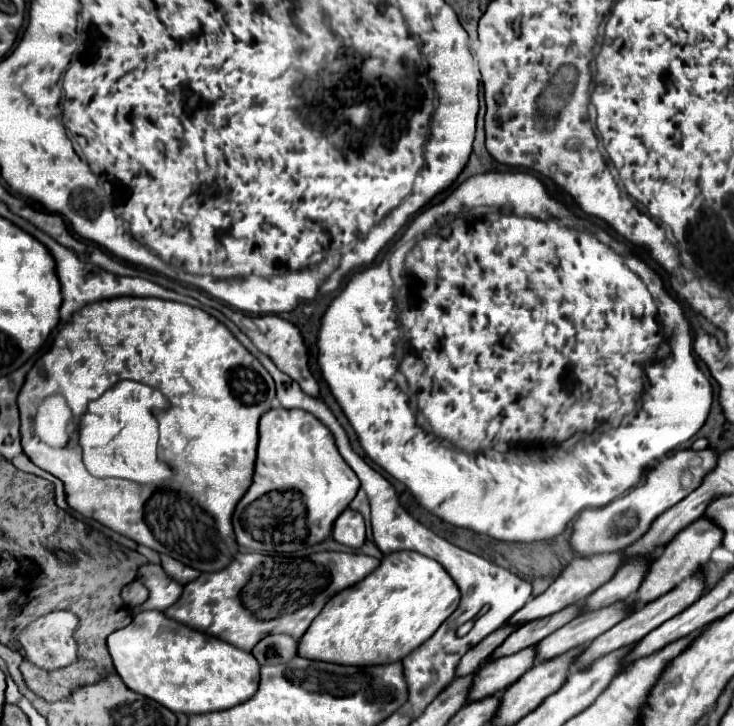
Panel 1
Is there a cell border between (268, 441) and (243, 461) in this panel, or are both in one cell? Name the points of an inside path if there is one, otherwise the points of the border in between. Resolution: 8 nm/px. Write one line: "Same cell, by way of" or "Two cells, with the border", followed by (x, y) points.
Two cells, with the border (235, 511), (237, 504), (243, 499), (243, 496), (252, 484), (254, 465), (258, 452), (258, 427), (261, 416), (271, 410), (274, 405)

